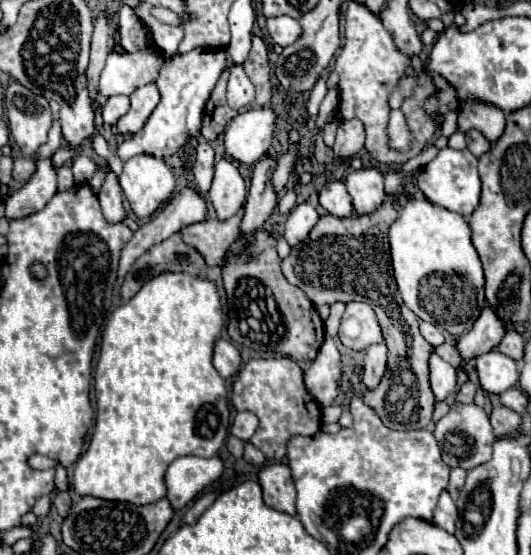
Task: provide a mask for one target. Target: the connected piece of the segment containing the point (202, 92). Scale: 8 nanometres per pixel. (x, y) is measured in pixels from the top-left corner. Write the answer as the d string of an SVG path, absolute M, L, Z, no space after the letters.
M194 49L186 55L176 55L170 63L164 63L160 77L156 81L160 95L162 95L158 107L152 111L152 115L148 117L142 131L138 131L132 137L126 137L118 145L116 155L122 161L128 161L130 157L140 155L140 153L148 153L148 155L154 155L160 159L168 159L168 157L176 155L190 137L196 137L200 133L204 105L224 69L224 65L226 65L224 49L218 49L218 51Z

